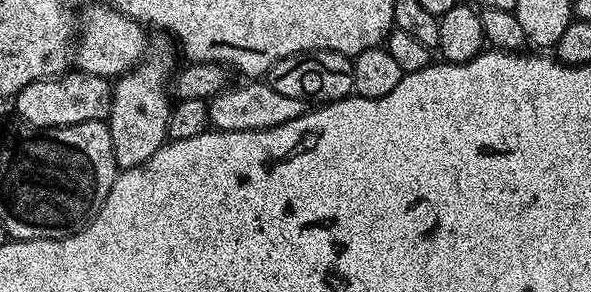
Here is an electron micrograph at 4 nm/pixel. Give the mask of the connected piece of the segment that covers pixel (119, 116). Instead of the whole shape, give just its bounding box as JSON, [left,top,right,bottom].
[109,48,173,169]

